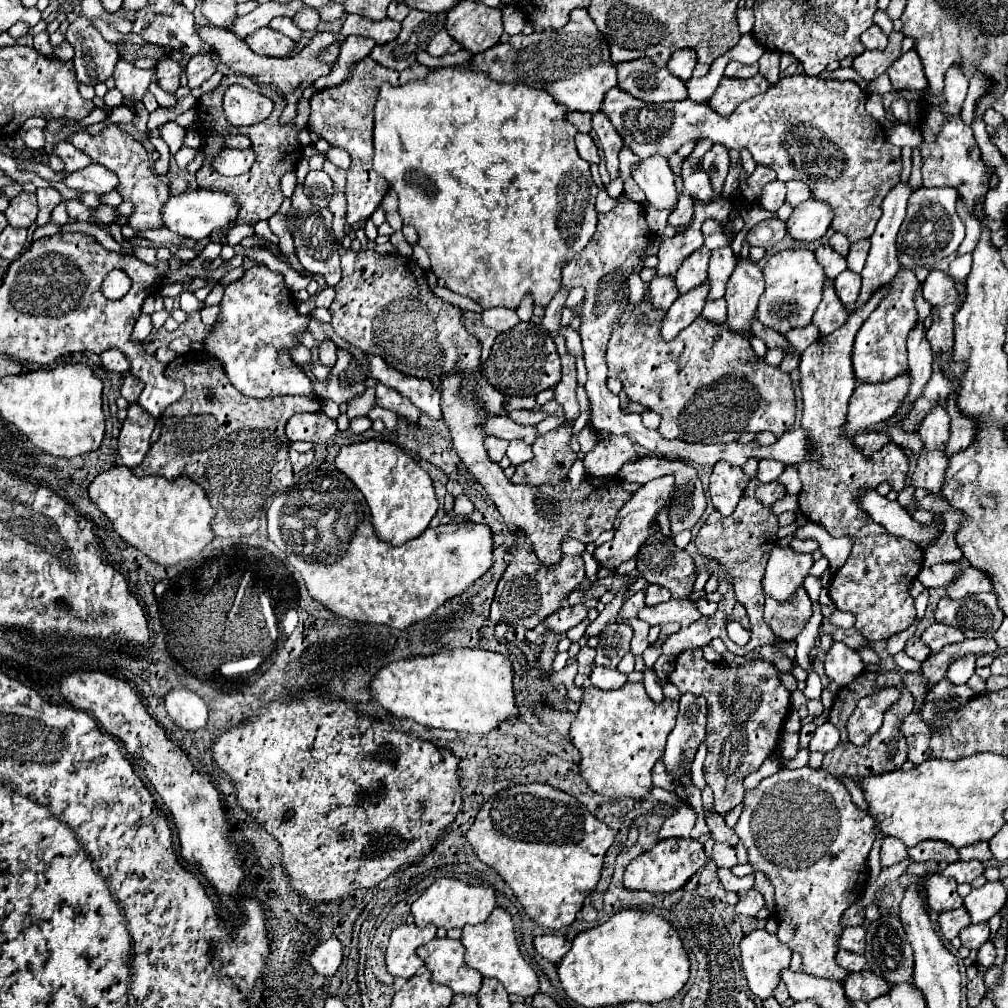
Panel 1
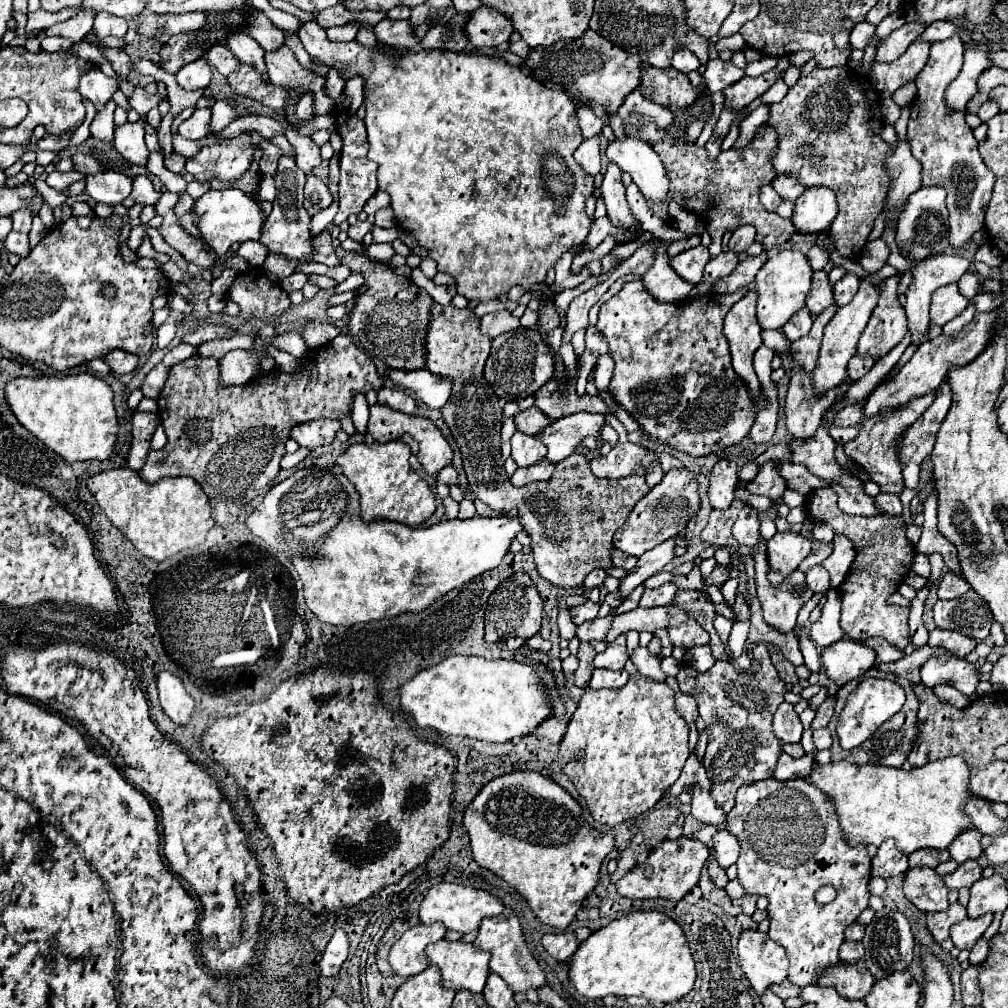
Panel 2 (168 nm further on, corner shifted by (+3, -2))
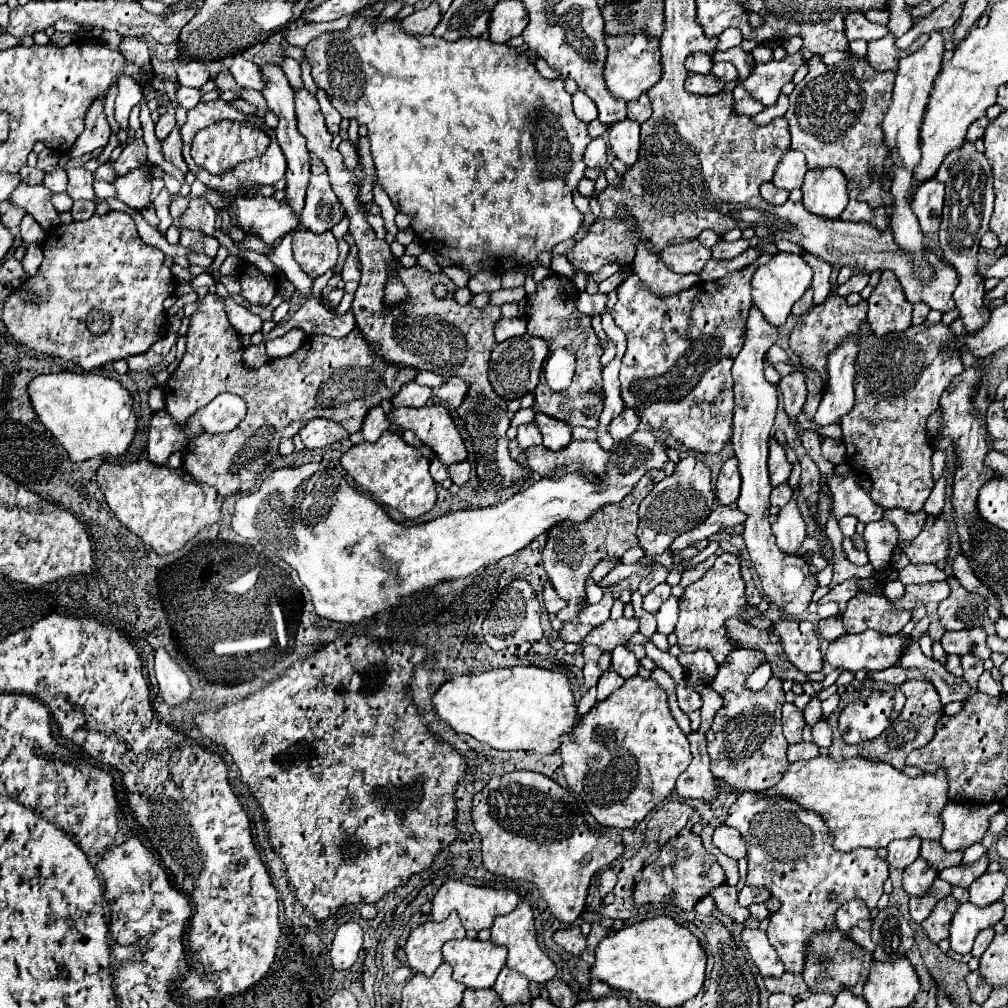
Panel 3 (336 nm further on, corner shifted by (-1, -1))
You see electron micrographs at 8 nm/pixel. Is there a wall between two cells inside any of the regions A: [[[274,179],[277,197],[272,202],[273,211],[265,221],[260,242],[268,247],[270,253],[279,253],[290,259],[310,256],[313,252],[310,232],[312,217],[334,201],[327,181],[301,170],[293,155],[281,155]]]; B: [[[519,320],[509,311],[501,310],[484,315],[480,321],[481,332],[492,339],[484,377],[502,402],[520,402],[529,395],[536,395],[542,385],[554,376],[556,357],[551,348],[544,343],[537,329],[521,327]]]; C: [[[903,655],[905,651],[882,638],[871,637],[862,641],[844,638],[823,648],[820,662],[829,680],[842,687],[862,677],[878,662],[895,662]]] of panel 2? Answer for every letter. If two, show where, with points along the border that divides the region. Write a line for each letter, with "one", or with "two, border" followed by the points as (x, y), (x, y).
A: two, border (307, 173), (303, 188), (302, 206), (311, 218)
B: two, border (519, 327), (498, 334), (492, 339)
C: two, border (860, 641), (875, 651), (875, 660), (877, 662)

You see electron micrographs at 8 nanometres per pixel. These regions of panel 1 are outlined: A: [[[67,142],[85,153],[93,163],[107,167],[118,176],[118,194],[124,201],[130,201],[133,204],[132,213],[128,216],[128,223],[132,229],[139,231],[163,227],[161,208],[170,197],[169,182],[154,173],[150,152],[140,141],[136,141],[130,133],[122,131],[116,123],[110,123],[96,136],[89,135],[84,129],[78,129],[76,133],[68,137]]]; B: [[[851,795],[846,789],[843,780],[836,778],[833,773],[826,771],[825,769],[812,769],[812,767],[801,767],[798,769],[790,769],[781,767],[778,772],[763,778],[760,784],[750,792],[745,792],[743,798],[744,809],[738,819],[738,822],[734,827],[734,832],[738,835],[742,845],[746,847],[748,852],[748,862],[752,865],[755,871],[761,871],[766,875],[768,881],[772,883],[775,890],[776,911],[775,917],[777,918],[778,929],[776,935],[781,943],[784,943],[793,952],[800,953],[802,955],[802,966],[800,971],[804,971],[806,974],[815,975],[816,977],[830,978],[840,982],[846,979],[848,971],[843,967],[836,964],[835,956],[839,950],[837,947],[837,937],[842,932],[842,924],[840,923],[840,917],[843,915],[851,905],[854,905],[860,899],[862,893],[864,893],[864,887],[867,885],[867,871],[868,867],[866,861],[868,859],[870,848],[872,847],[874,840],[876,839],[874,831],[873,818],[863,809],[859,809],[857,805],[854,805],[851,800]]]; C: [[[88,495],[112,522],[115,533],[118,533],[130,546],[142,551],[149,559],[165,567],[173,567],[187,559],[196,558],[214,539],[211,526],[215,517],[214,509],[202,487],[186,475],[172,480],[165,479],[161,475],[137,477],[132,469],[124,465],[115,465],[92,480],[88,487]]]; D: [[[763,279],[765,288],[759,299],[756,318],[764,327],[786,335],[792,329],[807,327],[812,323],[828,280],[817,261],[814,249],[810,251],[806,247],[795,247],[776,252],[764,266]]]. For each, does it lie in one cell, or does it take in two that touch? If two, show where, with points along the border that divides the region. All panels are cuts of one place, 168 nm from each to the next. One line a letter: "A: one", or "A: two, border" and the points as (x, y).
A: one
B: one
C: one
D: one

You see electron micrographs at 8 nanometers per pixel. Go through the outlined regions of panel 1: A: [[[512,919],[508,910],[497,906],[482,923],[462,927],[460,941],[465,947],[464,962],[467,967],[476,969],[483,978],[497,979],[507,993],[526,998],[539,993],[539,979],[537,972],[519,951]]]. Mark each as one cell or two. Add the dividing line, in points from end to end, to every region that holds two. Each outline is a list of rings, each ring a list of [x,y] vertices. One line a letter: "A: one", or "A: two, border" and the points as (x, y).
A: one

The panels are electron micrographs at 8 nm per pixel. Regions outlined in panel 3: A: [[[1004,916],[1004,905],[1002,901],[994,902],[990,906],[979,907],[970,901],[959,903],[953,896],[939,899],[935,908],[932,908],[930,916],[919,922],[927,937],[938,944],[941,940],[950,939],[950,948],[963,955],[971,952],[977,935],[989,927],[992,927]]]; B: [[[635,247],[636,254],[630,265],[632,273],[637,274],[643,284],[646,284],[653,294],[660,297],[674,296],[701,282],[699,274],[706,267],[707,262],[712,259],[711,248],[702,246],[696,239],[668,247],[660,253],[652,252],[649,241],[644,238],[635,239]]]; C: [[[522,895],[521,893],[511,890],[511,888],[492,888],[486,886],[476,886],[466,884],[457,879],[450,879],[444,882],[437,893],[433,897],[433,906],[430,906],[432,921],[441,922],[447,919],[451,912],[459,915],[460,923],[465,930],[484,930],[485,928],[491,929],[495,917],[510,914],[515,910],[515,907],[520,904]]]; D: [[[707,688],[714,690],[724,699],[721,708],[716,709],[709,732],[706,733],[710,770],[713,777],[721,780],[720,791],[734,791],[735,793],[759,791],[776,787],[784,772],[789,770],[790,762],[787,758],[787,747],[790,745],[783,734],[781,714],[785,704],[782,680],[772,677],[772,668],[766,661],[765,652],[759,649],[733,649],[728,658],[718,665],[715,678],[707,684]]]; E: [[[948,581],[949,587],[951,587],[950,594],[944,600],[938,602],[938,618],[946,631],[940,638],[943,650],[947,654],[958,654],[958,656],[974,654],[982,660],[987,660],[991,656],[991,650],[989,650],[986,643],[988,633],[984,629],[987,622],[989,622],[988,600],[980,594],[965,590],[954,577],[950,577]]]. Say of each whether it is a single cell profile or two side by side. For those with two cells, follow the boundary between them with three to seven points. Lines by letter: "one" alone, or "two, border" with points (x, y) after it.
A: two, border (960, 903), (950, 919), (950, 938)
B: two, border (660, 253), (660, 259), (672, 271), (696, 273), (698, 275)
C: one
D: two, border (766, 661), (746, 679), (745, 684), (750, 689), (757, 690), (772, 677)
E: two, border (984, 627), (978, 626), (946, 631)

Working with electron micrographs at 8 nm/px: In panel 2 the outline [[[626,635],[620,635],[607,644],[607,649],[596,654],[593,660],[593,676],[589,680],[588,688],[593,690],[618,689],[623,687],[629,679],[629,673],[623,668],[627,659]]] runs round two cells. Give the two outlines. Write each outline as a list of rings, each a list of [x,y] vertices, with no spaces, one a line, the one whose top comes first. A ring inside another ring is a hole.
[[[620,635],[615,641],[606,643],[607,649],[594,657],[593,668],[622,671],[627,659],[630,659],[625,637],[626,635]]]
[[[594,668],[588,688],[593,690],[618,689],[628,682],[629,677],[629,673],[625,669],[622,671],[611,671],[608,669]]]

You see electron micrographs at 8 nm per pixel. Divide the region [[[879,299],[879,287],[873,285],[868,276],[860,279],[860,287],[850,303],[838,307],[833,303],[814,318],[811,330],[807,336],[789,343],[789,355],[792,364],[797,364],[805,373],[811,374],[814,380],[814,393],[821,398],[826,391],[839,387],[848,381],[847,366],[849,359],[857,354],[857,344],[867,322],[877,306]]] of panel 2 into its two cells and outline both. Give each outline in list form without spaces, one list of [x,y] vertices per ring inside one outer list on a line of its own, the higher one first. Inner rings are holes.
[[[868,276],[860,279],[860,287],[857,294],[851,299],[850,303],[838,307],[835,316],[827,323],[821,347],[816,362],[816,367],[811,374],[811,379],[814,380],[814,393],[821,398],[826,391],[839,387],[843,382],[848,381],[849,375],[847,366],[849,359],[857,354],[857,344],[861,333],[863,333],[867,322],[873,313],[873,309],[877,306],[879,299],[879,287],[873,285]]]
[[[833,303],[814,318],[811,330],[807,336],[789,343],[789,355],[792,364],[797,364],[805,373],[812,373],[816,367],[821,340],[827,323],[835,316],[838,306]]]

